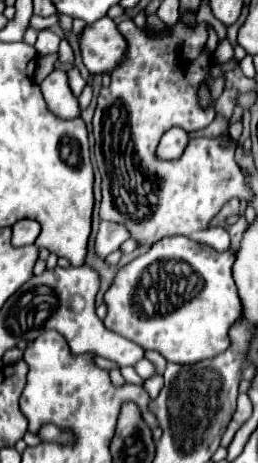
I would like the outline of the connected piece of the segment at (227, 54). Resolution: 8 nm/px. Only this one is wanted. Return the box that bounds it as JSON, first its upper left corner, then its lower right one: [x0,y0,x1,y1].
[215,37,233,64]

